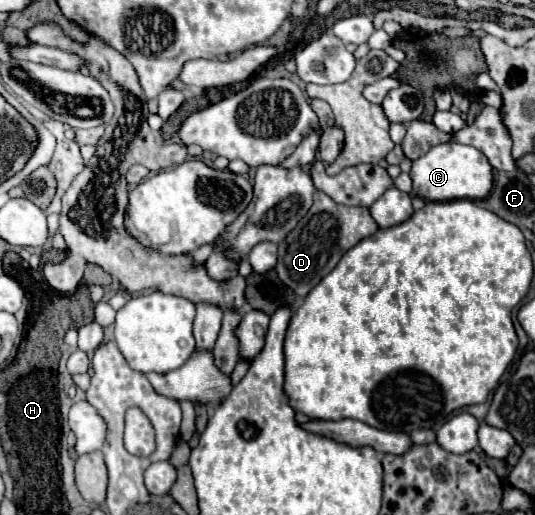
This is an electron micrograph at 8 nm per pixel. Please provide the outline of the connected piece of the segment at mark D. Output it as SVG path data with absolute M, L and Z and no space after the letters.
M316 190L312 208L280 244L280 260L276 264L278 278L292 292L296 292L298 298L304 298L328 272L334 270L334 266L352 246L366 236L372 236L376 230L378 224L372 220L368 208L336 204L330 196Z

